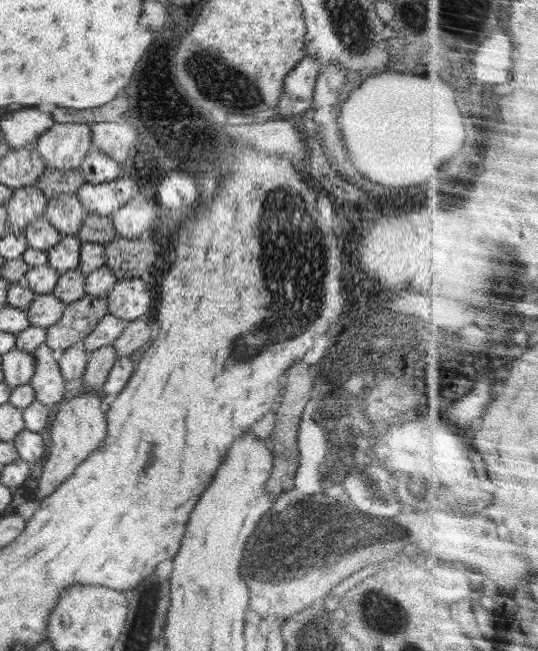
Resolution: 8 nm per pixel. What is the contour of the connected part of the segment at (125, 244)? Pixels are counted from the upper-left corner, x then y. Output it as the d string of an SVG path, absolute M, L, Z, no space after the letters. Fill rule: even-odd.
M118 234L105 243L106 264L113 270L114 276L128 280L148 272L150 264L154 262L154 252L148 246L150 243L154 244L140 237L124 238Z

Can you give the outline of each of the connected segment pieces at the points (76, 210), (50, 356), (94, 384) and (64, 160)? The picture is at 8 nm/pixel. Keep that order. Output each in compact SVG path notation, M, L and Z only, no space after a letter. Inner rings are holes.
M62 193L49 198L45 210L45 217L51 221L51 225L61 234L77 236L88 212L74 194Z
M42 343L32 355L35 371L29 383L34 389L35 399L44 406L53 408L61 404L67 382L62 376L57 354L46 343Z
M113 345L88 352L87 365L82 381L85 390L100 391L100 384L107 378L117 358Z
M55 122L44 134L39 136L34 147L40 153L47 168L68 173L78 169L81 166L82 159L93 148L91 127L86 123Z

